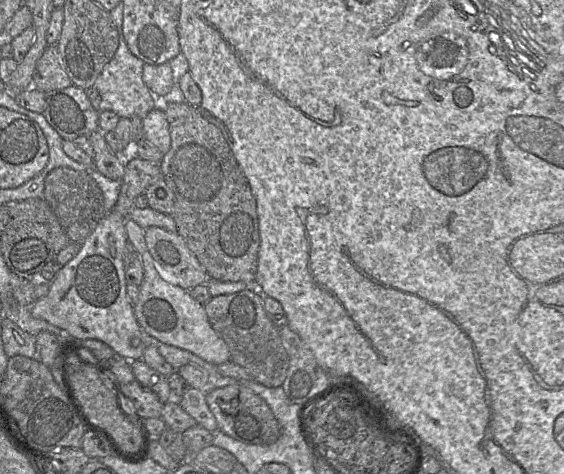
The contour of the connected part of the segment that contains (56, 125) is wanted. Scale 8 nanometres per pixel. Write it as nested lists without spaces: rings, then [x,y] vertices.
[[[74,85],[45,92],[45,109],[42,114],[63,140],[89,137],[99,130],[99,112],[93,108],[86,90]]]

